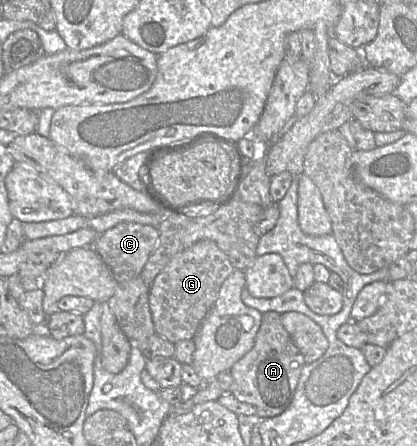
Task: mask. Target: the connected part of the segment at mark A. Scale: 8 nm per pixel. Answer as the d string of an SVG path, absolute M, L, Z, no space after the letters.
M264 312L254 346L230 369L233 377L231 393L237 400L254 406L255 415L261 419L278 416L290 405L305 365L304 356L282 324L281 314Z

